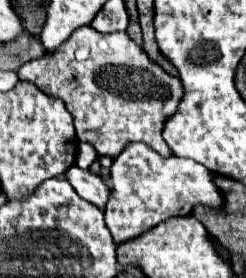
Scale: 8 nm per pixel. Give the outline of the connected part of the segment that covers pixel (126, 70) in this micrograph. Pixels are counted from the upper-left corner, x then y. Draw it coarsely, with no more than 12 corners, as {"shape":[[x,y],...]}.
{"shape":[[77,29],[19,79],[61,99],[77,139],[163,157],[183,83],[127,33]]}

